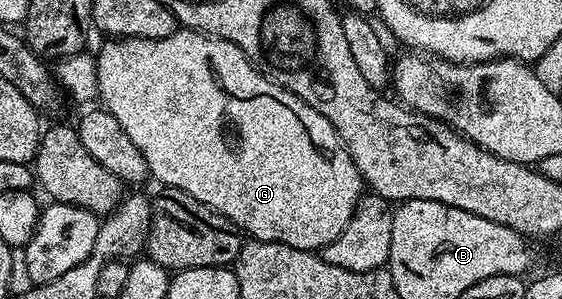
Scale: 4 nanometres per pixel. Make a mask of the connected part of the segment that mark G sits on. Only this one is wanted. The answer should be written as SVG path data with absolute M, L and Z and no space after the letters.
M176 29L169 37L156 39L111 37L106 42L107 44L94 56L98 98L103 99L102 106L109 113L113 113L113 117L117 117L117 122L121 124L121 129L125 129L125 134L133 141L133 145L141 149L141 157L145 157L147 170L152 180L156 179L163 187L181 189L189 193L189 197L197 197L197 201L209 205L209 209L224 215L229 222L239 228L240 232L246 233L253 239L293 245L293 249L302 251L318 252L337 237L341 237L345 225L349 225L355 206L359 204L364 194L365 184L359 176L358 169L355 168L354 161L351 160L351 154L339 140L339 135L333 129L333 125L329 125L329 121L321 117L317 109L305 105L301 97L297 97L274 79L264 75L255 64L248 61L240 47L224 39L205 35L201 31Z

